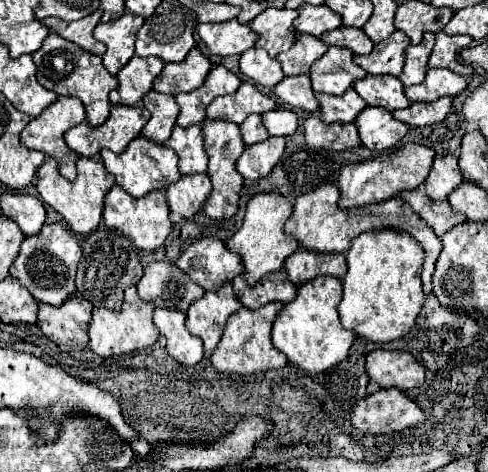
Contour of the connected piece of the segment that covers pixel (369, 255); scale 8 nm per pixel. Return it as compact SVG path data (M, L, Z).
M370 230L352 240L346 262L348 272L342 278L344 298L338 306L342 326L372 342L392 342L406 336L424 304L420 280L422 246L404 232Z

